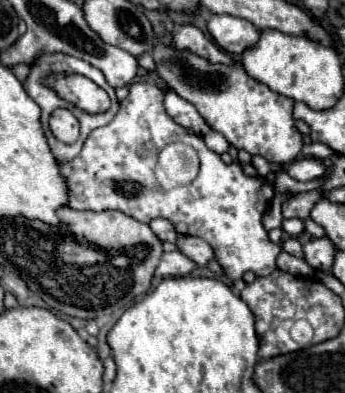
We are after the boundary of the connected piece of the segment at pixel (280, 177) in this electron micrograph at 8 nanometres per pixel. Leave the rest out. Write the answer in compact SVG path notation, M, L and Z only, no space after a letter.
M282 171L276 177L274 188L276 192L282 195L292 193L300 193L311 191L320 188L325 182L325 179L314 179L308 182L299 182L292 179L286 171Z

